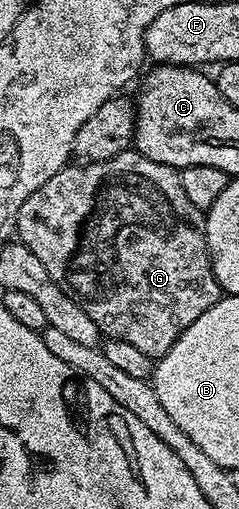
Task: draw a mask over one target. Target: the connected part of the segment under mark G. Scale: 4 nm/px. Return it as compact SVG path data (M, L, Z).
M126 151L106 161L70 163L51 175L51 179L47 179L47 183L43 183L43 187L39 187L39 191L35 191L35 195L31 195L23 207L19 207L16 236L20 244L27 246L39 258L39 263L47 267L47 275L51 275L51 279L55 279L55 283L59 283L59 287L63 287L63 291L67 291L67 295L71 295L71 299L75 299L75 303L87 311L87 316L106 338L123 339L154 359L167 355L179 335L183 335L183 331L187 331L187 327L191 327L191 323L195 323L203 311L207 311L223 296L205 242L205 213L197 209L191 199L187 199L178 170L172 169L170 165L155 163L136 151Z

